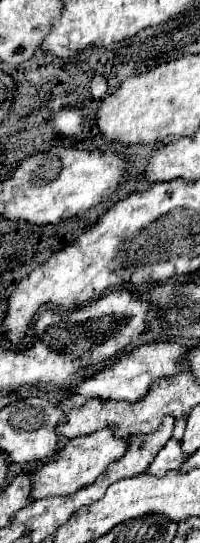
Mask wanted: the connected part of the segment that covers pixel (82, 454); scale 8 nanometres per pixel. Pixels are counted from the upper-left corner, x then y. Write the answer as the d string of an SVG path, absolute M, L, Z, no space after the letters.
M109 425L109 427L105 427L105 429L101 429L93 435L75 437L63 449L59 449L57 455L49 463L37 465L37 469L33 471L31 497L33 499L43 499L43 497L49 497L49 495L67 497L67 495L73 495L75 491L87 487L89 483L93 483L107 469L109 463L113 463L113 461L117 461L125 455L127 439L117 437L115 431L117 429L113 429L113 425Z

